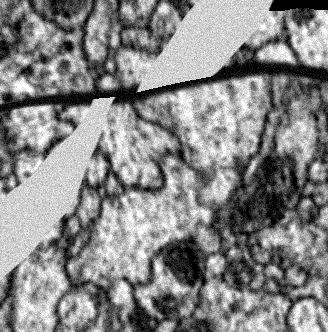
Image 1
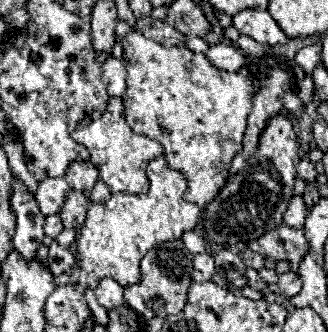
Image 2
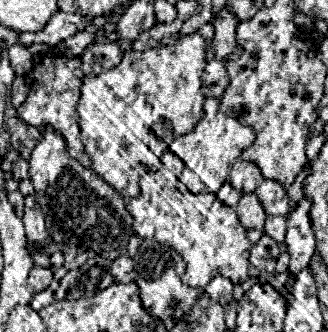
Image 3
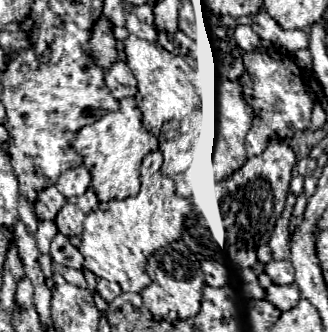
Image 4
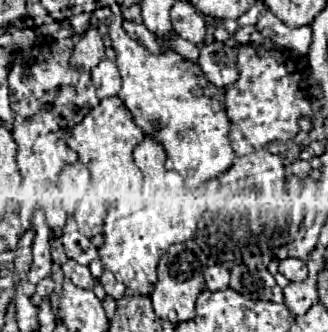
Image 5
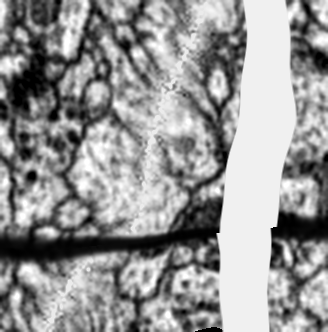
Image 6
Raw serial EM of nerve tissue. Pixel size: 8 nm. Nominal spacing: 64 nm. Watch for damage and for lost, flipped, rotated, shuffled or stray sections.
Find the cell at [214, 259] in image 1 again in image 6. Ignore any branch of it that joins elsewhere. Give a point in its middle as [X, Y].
[183, 254]

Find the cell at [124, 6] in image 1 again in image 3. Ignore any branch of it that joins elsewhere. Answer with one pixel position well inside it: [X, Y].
[184, 8]

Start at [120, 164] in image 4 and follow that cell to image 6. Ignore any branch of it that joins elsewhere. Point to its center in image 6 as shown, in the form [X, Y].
[104, 170]

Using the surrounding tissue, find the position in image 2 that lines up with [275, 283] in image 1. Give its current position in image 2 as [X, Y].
[269, 291]

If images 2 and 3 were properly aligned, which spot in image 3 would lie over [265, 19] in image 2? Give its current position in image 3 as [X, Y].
[62, 19]

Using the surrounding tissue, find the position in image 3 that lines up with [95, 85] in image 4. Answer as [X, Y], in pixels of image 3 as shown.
[236, 84]

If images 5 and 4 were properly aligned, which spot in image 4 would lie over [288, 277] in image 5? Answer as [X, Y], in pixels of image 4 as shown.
[272, 275]

